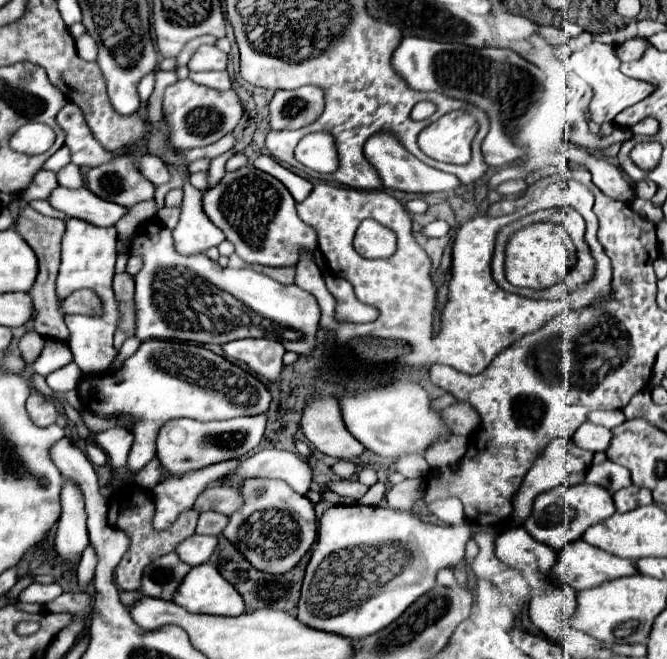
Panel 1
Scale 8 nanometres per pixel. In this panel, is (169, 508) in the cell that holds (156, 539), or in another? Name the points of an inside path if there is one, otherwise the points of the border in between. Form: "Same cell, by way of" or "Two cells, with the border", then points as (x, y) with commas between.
Two cells, with the border (152, 499), (155, 501), (153, 526), (157, 530), (165, 530), (165, 528), (171, 527), (177, 516), (189, 508)

